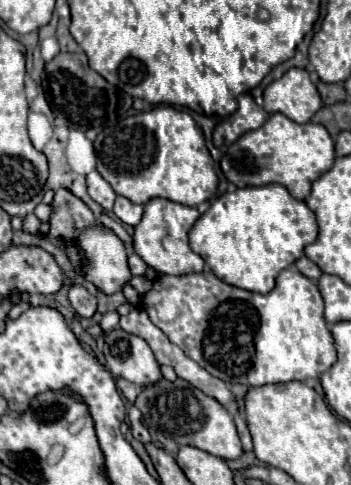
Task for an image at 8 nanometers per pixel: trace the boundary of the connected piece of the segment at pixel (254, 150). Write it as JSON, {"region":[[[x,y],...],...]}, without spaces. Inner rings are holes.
{"region":[[[272,114],[258,130],[242,134],[228,148],[220,166],[224,176],[238,188],[276,182],[288,188],[294,198],[306,200],[312,182],[332,168],[334,158],[334,142],[322,124],[296,124],[284,114]]]}

